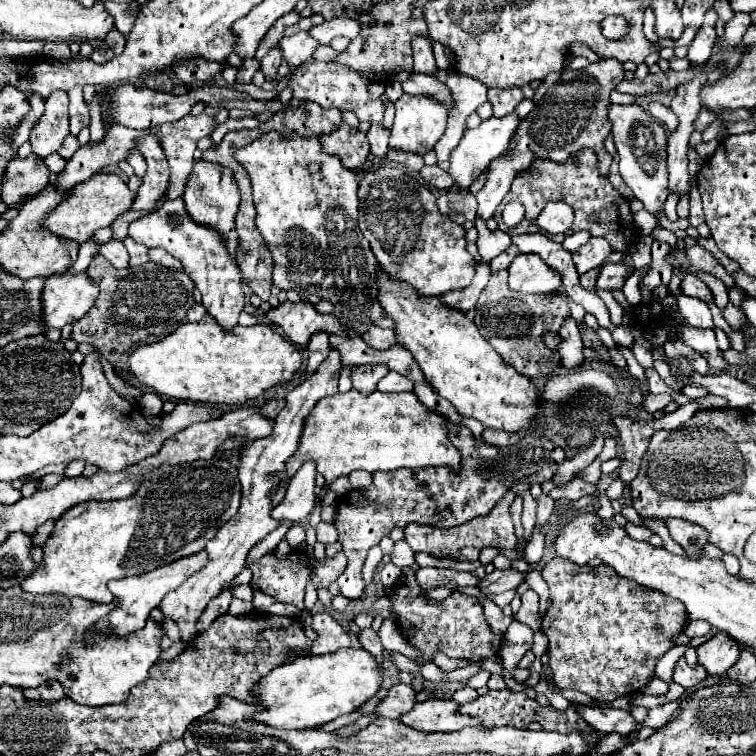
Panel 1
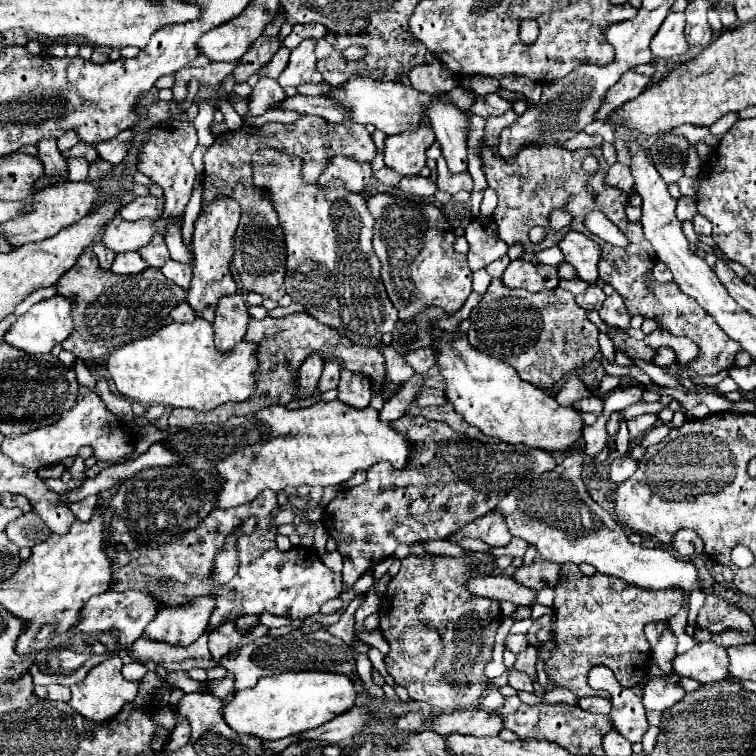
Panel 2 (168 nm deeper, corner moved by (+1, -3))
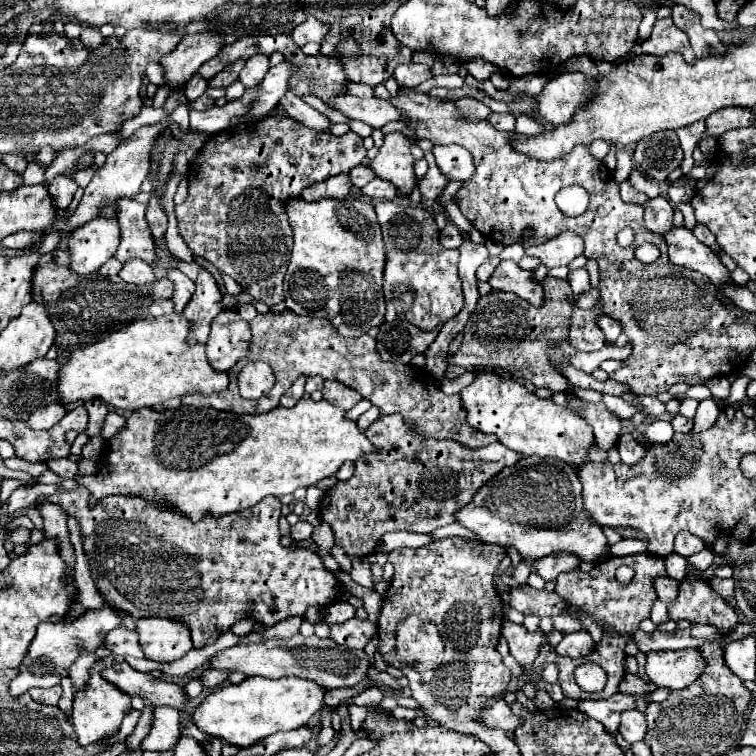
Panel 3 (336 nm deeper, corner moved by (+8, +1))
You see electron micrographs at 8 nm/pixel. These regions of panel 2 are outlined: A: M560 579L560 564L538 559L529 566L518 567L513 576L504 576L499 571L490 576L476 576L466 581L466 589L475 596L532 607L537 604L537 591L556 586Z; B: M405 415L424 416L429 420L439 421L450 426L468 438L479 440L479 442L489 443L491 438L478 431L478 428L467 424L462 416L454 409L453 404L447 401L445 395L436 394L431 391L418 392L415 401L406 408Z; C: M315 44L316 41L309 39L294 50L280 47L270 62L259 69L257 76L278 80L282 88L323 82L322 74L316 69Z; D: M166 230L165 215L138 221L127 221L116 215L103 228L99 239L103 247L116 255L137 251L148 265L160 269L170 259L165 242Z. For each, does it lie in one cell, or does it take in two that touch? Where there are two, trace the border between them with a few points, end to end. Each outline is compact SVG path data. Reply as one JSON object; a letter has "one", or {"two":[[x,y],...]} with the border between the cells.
{"A":{"two":[[512,577],[524,585],[536,591]]},"B":{"two":[[415,400],[421,407],[440,405],[446,401]]},"C":{"two":[[291,50],[285,65],[278,79]]},"D":{"two":[[164,235],[157,231],[137,251]]}}

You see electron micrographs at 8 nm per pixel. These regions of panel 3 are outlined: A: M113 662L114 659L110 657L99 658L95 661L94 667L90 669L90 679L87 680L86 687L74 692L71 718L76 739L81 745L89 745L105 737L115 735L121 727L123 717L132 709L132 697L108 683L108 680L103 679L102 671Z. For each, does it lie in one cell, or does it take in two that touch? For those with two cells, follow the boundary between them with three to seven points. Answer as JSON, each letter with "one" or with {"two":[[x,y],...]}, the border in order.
{"A":"one"}

